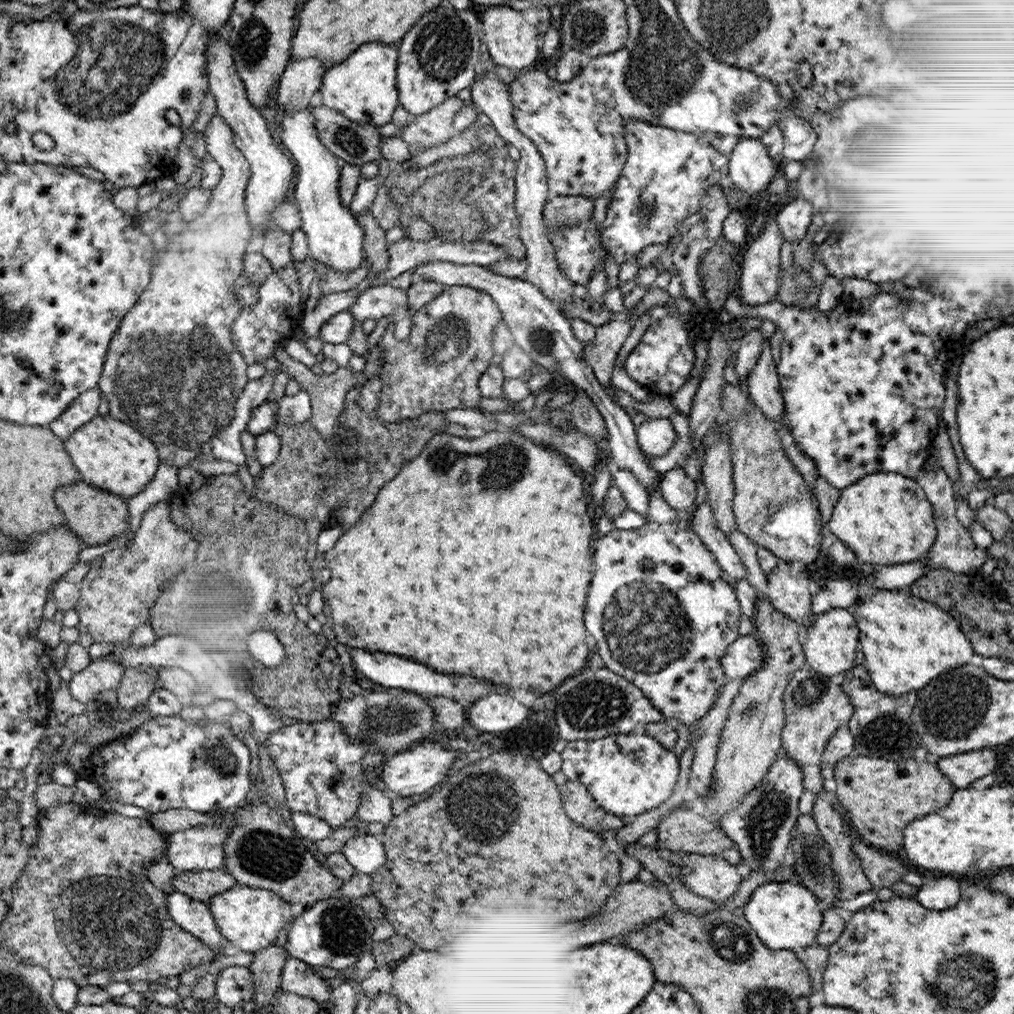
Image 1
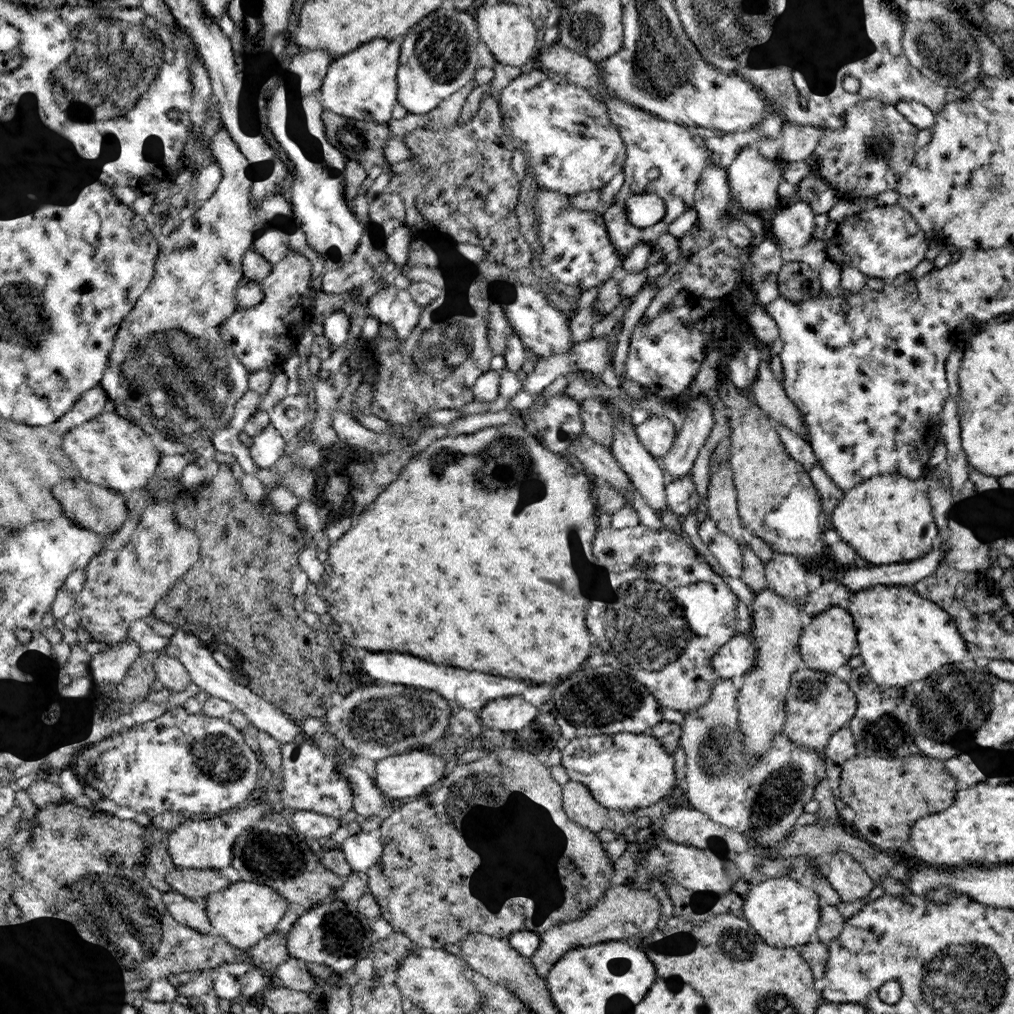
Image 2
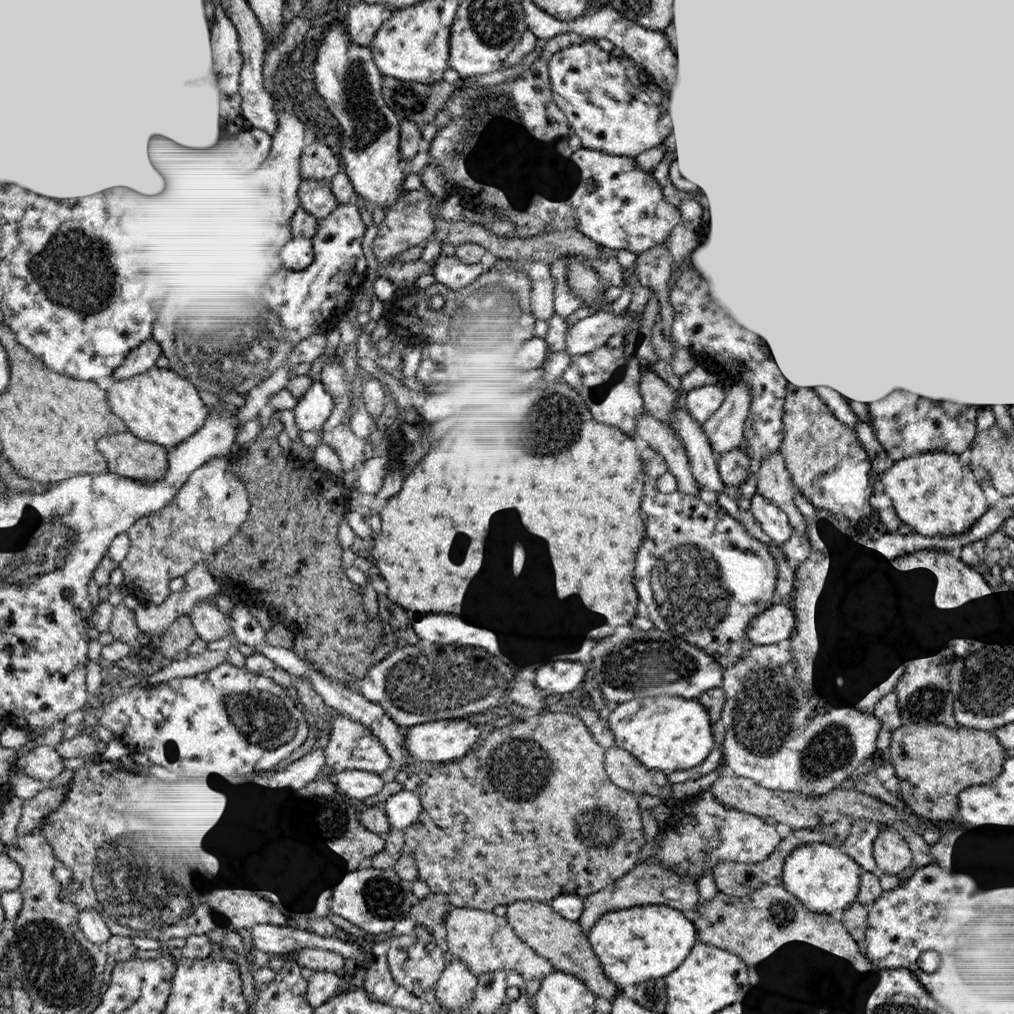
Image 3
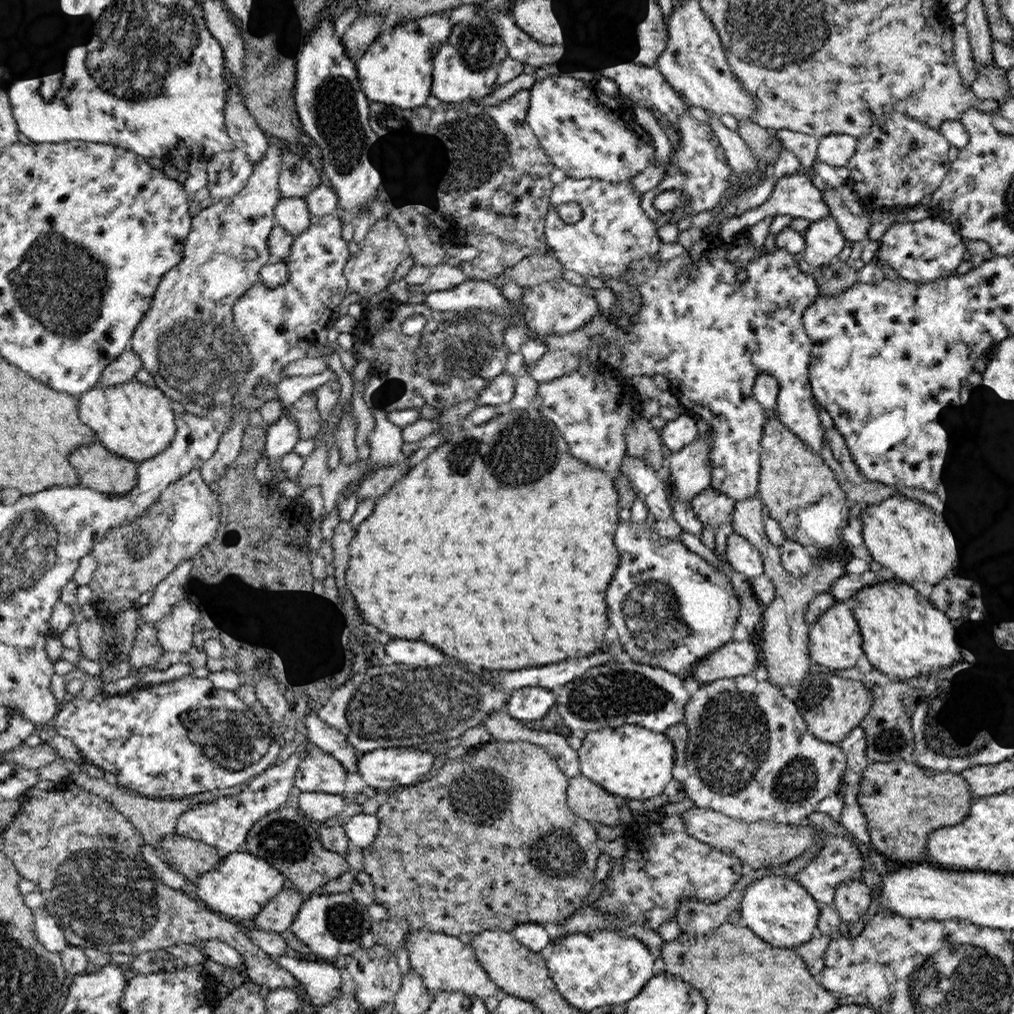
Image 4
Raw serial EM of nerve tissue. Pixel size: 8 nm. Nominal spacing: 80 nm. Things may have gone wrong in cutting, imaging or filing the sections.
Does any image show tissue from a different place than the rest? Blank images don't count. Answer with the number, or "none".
none

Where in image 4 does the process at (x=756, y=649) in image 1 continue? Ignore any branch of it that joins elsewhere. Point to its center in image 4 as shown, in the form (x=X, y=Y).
(x=733, y=660)

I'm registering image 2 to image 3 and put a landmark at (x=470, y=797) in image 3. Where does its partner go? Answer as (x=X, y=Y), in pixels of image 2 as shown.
(x=428, y=834)

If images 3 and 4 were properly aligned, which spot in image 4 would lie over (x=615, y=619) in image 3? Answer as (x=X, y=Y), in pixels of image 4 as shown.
(x=582, y=650)

